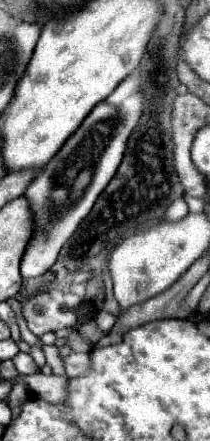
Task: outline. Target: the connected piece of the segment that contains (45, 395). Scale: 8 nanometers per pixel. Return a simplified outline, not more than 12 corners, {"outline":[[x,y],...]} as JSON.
{"outline":[[42,372],[18,376],[38,398],[58,404],[70,378]]}

